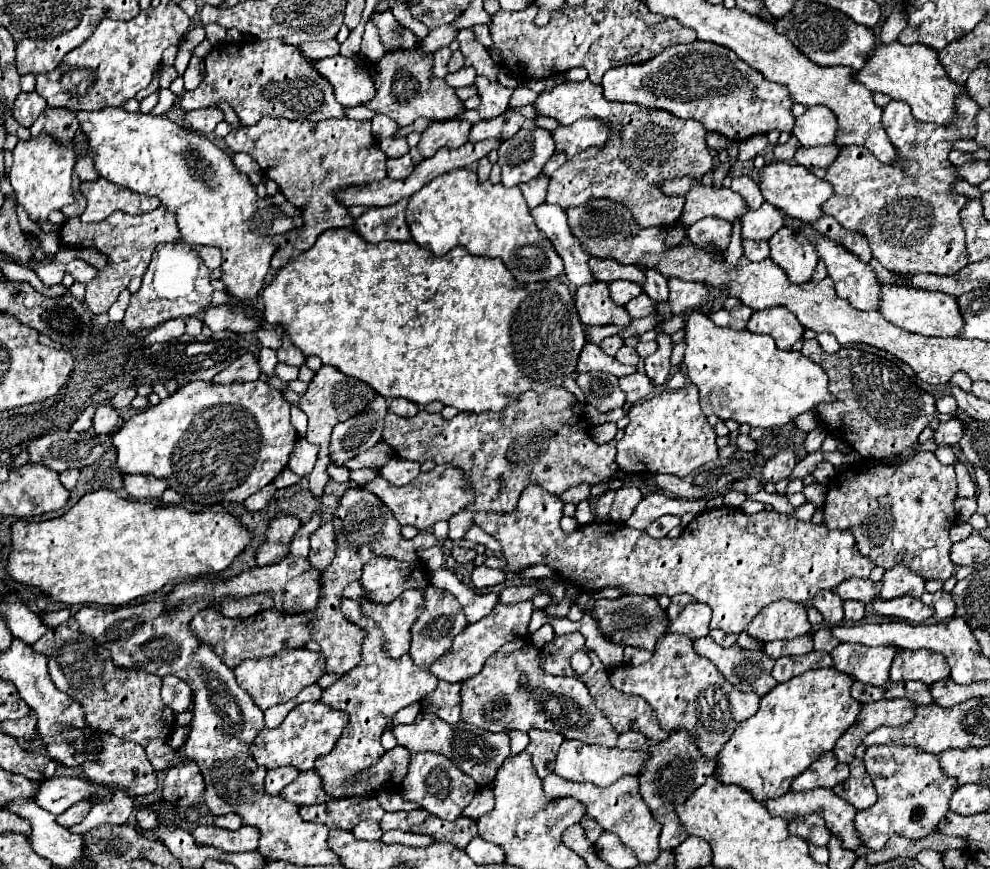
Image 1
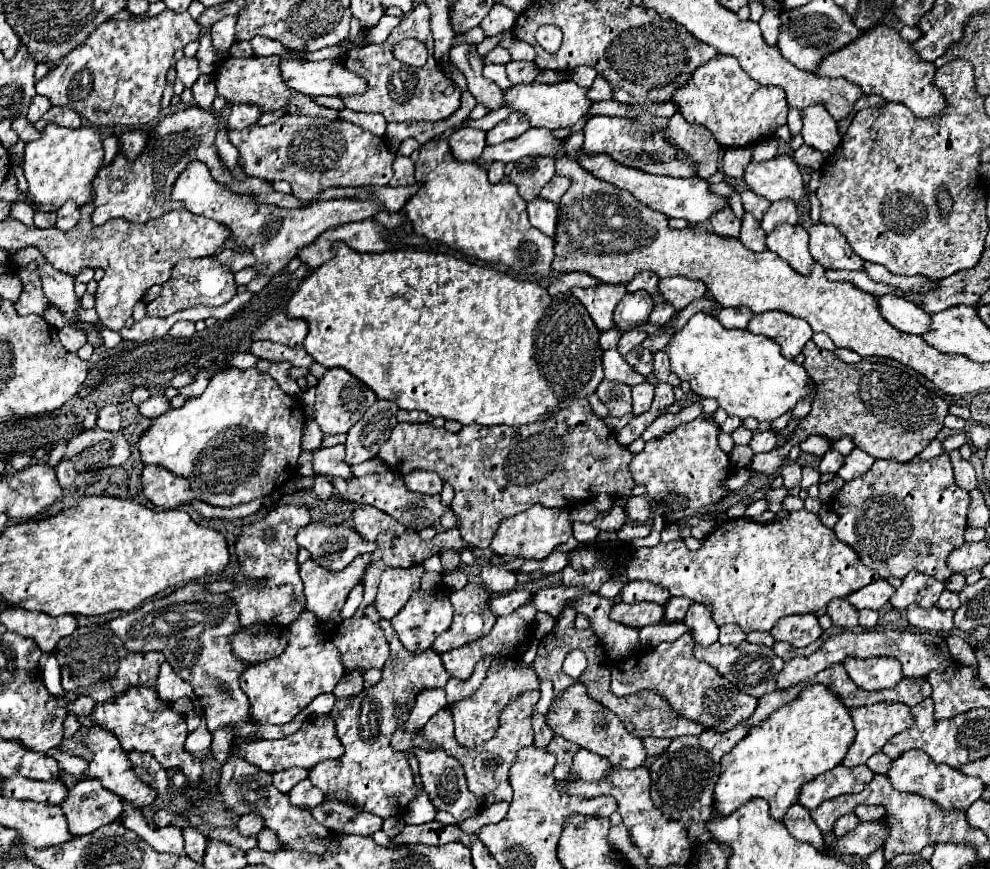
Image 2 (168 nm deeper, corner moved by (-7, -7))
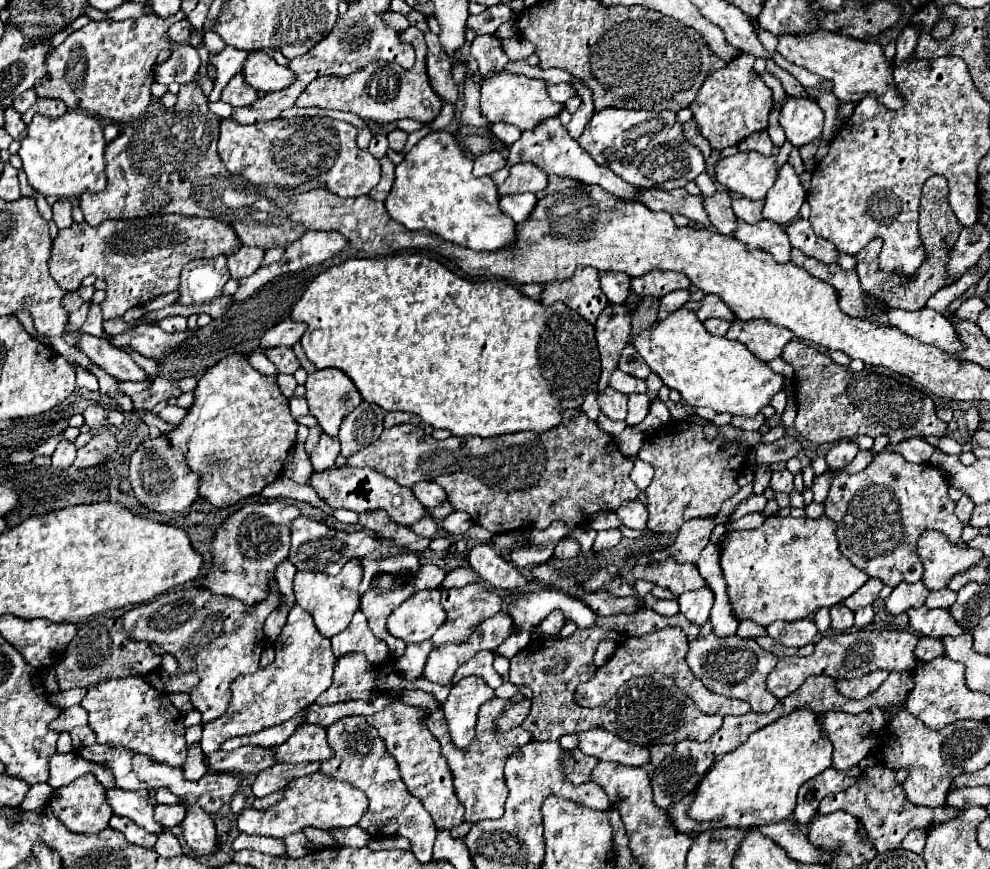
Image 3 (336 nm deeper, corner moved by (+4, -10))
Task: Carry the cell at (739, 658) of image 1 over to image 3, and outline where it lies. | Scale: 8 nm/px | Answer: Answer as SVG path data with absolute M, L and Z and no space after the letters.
M709 634L705 638L697 638L689 642L687 664L691 672L711 690L729 698L739 698L751 704L755 712L769 712L777 704L777 698L765 690L765 678L775 668L777 656L765 652L757 646L755 640L743 640L739 636L733 638L717 638Z

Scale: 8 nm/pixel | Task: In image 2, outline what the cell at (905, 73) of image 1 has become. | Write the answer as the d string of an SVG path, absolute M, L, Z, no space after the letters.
M876 25L874 29L864 31L856 43L828 55L814 73L820 77L844 77L848 83L858 85L864 95L880 95L886 101L904 103L916 117L930 117L942 113L946 107L942 93L932 83L934 65L918 59L912 45L904 41L896 29L886 25Z

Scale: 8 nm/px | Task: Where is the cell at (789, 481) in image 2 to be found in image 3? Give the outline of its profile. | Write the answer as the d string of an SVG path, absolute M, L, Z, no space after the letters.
M781 470L781 472L773 472L771 476L771 490L775 492L791 492L793 490L793 474L789 470Z

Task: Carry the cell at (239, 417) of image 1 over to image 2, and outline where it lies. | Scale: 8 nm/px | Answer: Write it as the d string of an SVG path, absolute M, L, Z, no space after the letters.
M232 367L216 373L202 395L188 399L180 409L172 409L156 417L152 427L142 435L138 447L144 465L156 463L180 477L186 477L200 501L216 507L234 507L240 503L250 503L258 497L266 497L296 477L296 465L302 451L302 429L302 405L284 393L270 375L256 371L256 367L244 371Z

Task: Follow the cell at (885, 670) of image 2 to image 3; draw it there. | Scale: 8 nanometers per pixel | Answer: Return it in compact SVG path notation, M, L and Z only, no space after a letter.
M875 670L875 672L865 674L863 678L837 680L837 690L839 690L841 694L845 694L847 698L851 698L851 700L861 700L861 698L865 698L867 694L875 692L875 690L885 682L887 676L889 676L889 672L885 672L885 670Z

